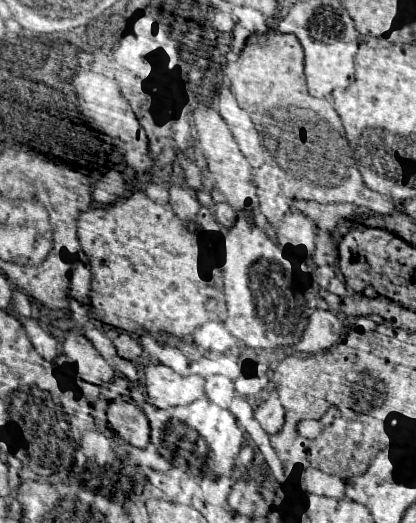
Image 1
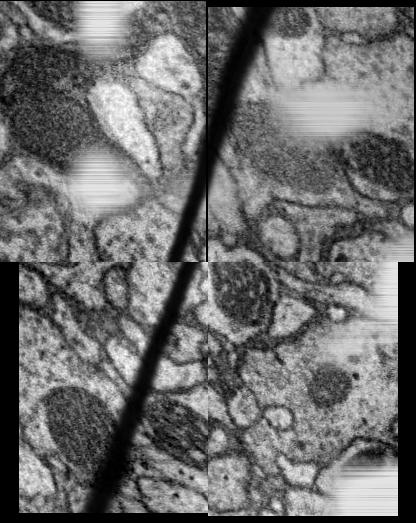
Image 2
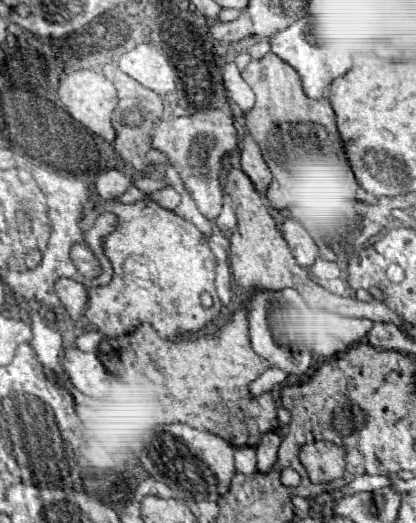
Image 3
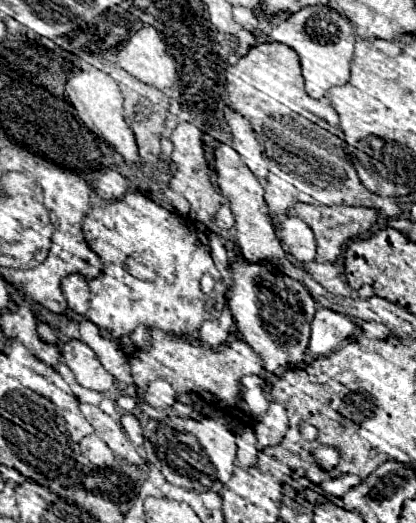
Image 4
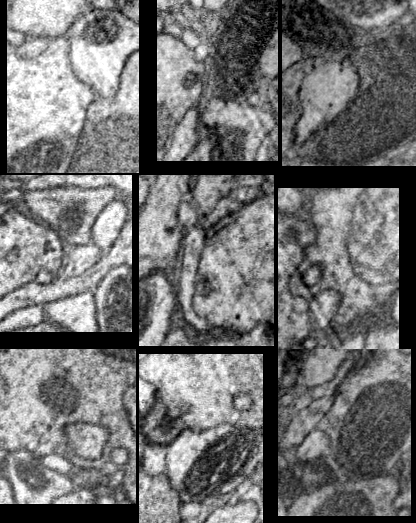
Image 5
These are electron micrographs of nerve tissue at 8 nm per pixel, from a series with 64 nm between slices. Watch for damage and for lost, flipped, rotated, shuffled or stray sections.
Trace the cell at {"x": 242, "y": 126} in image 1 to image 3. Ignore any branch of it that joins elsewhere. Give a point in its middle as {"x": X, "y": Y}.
{"x": 251, "y": 159}

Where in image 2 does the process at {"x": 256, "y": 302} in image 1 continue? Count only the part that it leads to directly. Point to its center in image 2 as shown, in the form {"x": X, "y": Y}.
{"x": 231, "y": 288}

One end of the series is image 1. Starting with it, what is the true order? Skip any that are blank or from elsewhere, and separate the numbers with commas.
1, 2, 4, 5, 3

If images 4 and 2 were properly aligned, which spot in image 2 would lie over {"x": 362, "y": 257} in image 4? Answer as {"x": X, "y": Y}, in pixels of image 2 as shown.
{"x": 349, "y": 259}

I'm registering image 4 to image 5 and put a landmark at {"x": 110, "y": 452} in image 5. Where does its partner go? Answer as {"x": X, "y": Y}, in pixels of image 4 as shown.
{"x": 302, "y": 472}

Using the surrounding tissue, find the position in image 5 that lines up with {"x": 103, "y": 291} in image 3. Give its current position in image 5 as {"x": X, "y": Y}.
{"x": 294, "y": 304}

